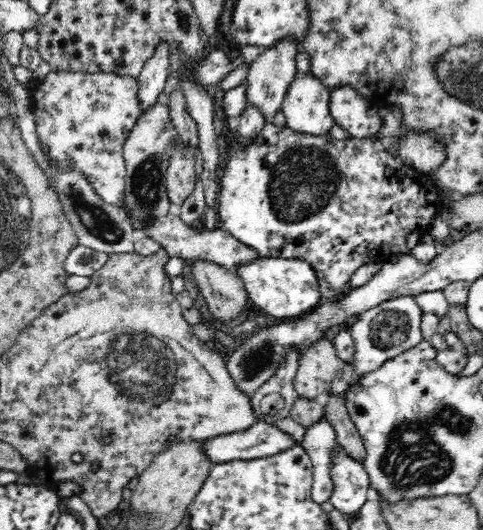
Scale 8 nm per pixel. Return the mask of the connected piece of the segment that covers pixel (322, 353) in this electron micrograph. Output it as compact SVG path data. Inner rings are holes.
M333 341L313 343L299 357L299 369L294 380L298 397L314 400L327 392L342 365Z

